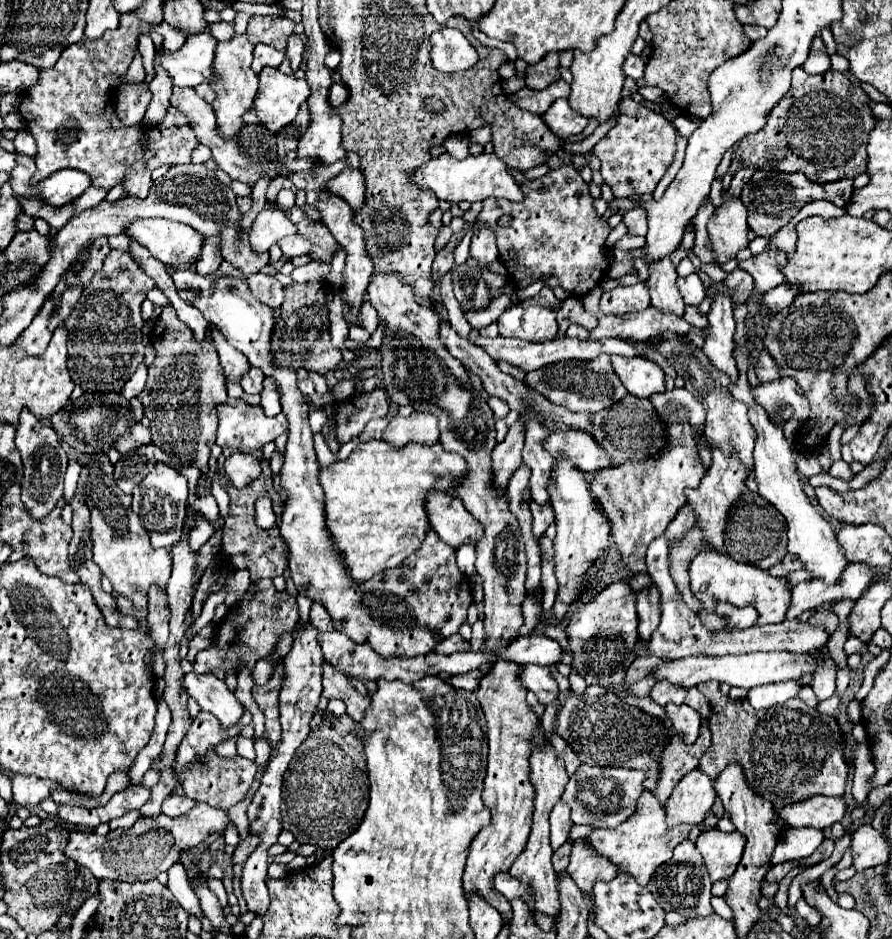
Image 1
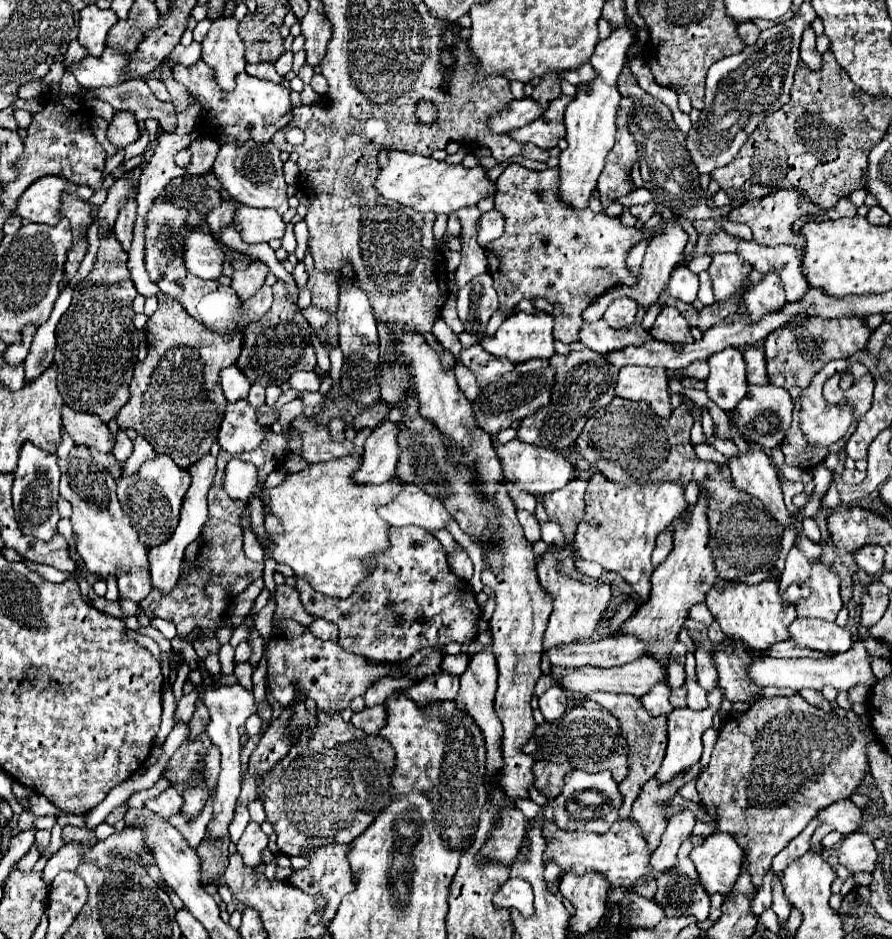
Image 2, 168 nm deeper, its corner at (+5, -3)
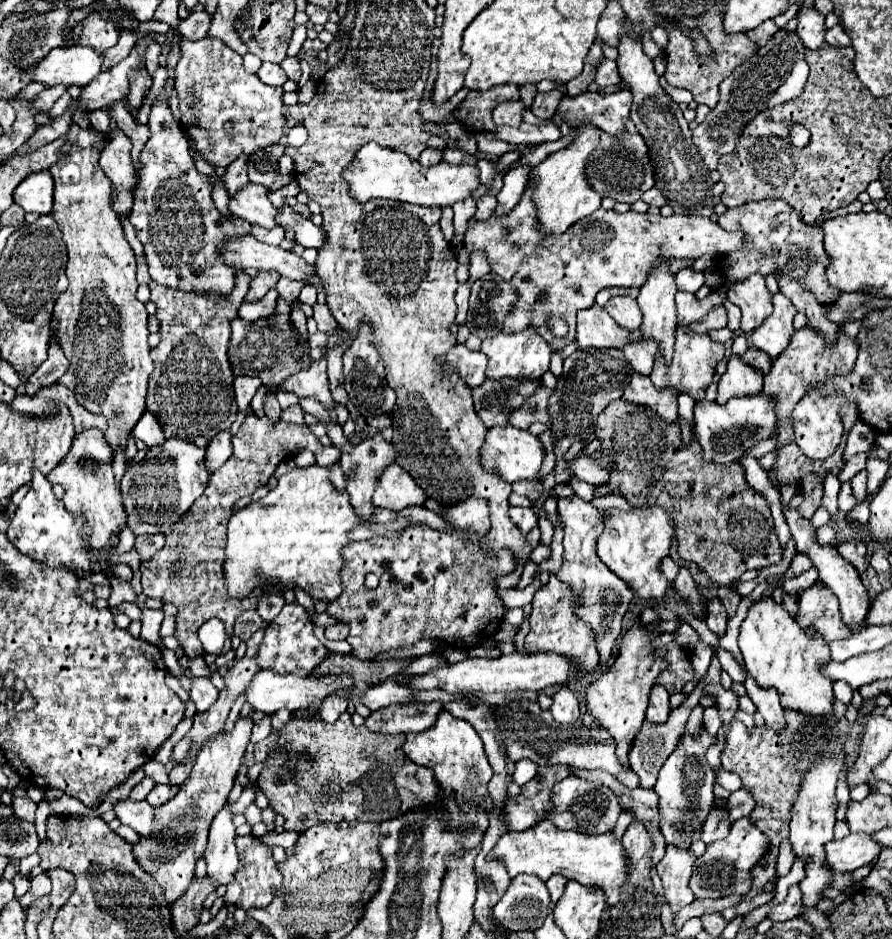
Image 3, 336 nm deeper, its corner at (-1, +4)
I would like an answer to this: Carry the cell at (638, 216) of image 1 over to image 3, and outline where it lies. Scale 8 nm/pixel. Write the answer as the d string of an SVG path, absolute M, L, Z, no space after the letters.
M656 188L648 190L646 194L642 194L642 200L644 200L648 206L656 206L656 208L660 208L660 206L664 206L664 204L666 204L664 196L662 196L662 194L660 194L660 190L656 190Z

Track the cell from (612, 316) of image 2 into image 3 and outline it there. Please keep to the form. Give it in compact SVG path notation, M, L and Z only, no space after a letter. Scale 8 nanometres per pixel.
M614 296L604 308L626 330L636 330L642 322L642 312L638 310L638 302L632 296Z

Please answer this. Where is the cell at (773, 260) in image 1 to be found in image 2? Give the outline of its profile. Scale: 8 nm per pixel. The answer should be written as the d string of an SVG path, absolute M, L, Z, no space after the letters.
M776 273L764 275L762 283L752 285L748 289L748 293L744 295L744 303L746 303L746 309L748 309L752 323L760 321L768 313L784 309L786 297L784 297L780 277L776 277Z

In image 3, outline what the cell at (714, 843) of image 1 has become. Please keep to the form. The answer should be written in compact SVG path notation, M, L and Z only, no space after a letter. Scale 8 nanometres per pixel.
M750 818L732 822L726 838L706 846L706 852L696 858L694 874L690 878L690 890L696 898L722 898L730 894L746 894L750 890L750 870L760 862L768 848L768 838L752 824Z

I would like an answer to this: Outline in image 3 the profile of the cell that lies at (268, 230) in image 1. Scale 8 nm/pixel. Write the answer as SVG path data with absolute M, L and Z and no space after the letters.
M246 184L228 204L230 212L236 218L242 218L250 224L258 224L264 228L276 228L276 208L268 200L268 190L260 184Z

